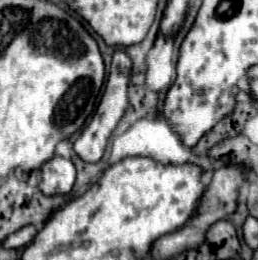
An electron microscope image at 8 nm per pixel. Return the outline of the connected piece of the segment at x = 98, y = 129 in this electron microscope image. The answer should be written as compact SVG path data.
M115 51L113 55L113 63L111 63L111 71L107 77L107 85L101 97L101 103L97 107L95 117L91 119L91 123L81 131L81 135L75 141L75 153L85 161L85 157L103 157L107 141L113 133L113 129L117 127L117 123L121 121L129 101L127 101L127 85L129 85L129 77L131 77L131 59L125 51Z

